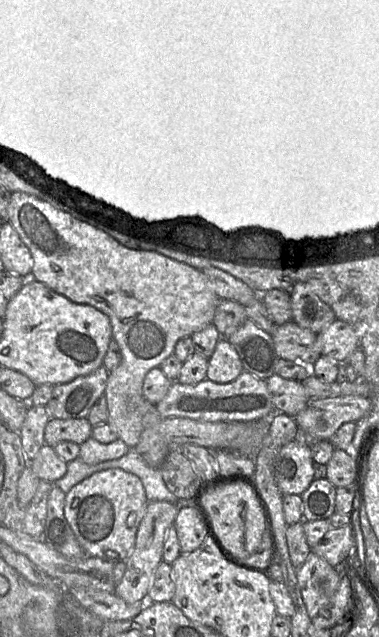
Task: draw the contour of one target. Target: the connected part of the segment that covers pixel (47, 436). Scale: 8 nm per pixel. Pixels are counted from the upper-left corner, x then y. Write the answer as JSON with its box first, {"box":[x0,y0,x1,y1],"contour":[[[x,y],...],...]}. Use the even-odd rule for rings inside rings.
{"box":[44,418,92,447],"contour":[[[50,418],[45,426],[44,441],[52,447],[61,441],[81,445],[91,436],[92,428],[87,418]]]}

